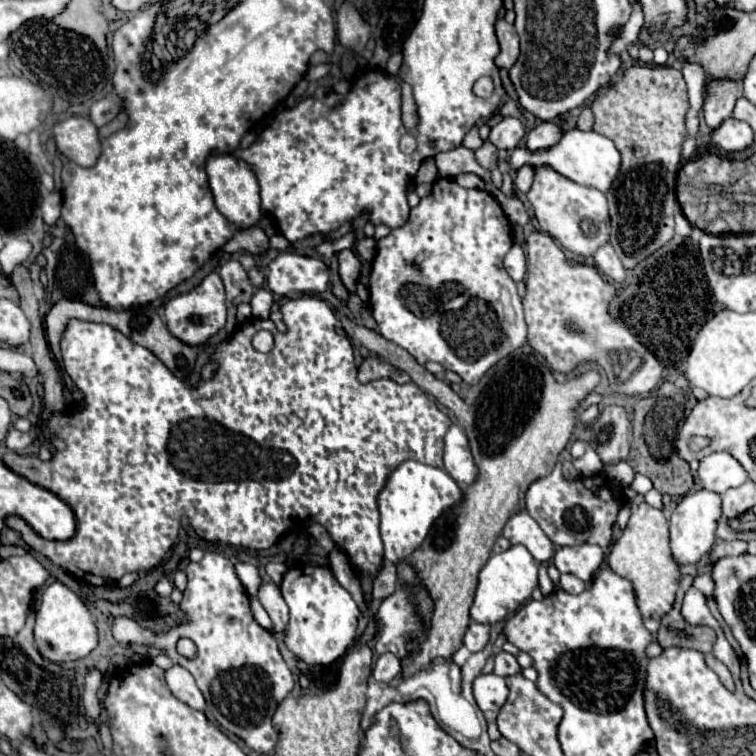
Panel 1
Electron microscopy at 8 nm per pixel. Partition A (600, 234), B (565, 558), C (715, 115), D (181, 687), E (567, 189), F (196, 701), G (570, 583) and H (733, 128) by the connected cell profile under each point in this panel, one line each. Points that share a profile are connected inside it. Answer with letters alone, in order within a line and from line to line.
A E
B
C
D F
G
H

